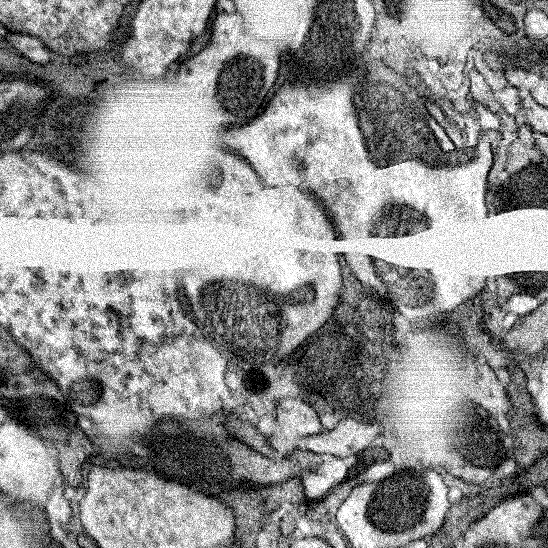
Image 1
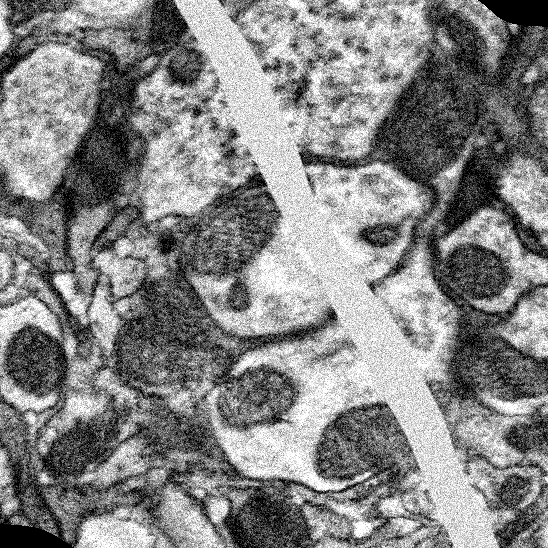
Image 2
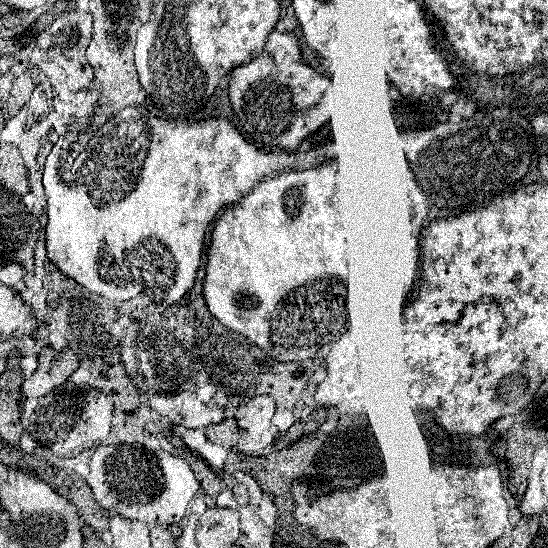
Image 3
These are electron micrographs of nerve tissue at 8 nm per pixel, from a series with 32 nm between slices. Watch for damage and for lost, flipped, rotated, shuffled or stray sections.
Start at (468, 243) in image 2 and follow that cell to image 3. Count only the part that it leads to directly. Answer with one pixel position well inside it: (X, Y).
(299, 103)

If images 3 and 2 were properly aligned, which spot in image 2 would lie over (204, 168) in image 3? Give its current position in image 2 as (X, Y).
(405, 324)

